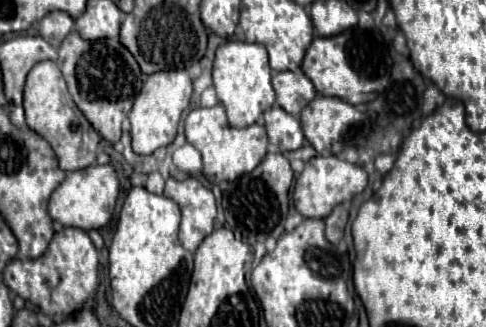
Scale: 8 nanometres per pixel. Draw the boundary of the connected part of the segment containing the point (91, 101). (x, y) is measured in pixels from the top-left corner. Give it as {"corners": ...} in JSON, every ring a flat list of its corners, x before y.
{"corners":[[75,30,63,40,59,48,59,60,57,60,63,78,67,80,69,94,77,108,85,114,85,118,91,122,91,126,111,144,119,142,121,138,121,122,125,120,137,88,141,70,131,52,117,40,97,40,87,42,83,40]]}

